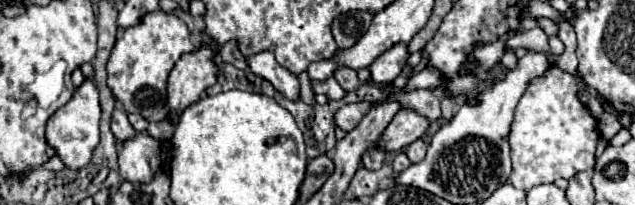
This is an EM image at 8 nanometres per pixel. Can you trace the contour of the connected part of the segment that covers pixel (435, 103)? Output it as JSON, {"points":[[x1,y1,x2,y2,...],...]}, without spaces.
{"points":[[418,89,410,93,392,93,388,99,378,101,378,103,386,103,386,101,398,101,402,109,412,109,418,115,430,119,432,123,440,119,440,101,430,89]]}

